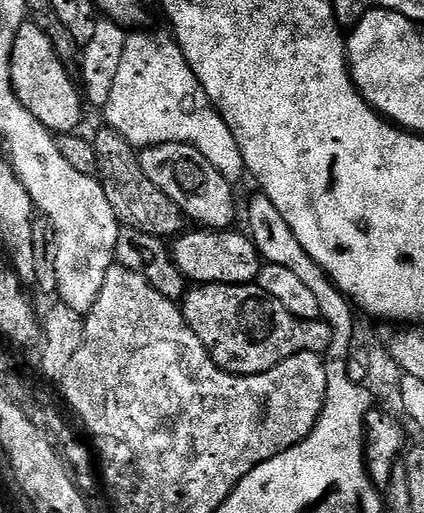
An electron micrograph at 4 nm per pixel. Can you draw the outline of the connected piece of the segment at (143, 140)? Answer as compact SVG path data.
M136 30L128 34L125 38L125 49L122 53L122 62L119 63L118 74L115 75L114 86L111 87L109 101L102 108L107 127L113 128L118 134L122 134L122 138L126 138L126 142L130 142L133 148L139 150L149 148L150 146L158 146L159 144L189 144L194 146L194 150L198 150L198 154L202 154L202 158L206 158L206 162L210 162L210 166L214 166L214 170L218 170L218 174L222 174L222 178L226 178L229 184L239 185L240 179L245 179L246 169L244 159L242 158L242 150L238 150L238 142L234 142L234 134L230 134L230 126L226 126L226 122L221 118L220 111L210 102L210 98L206 94L206 90L202 90L202 86L198 82L198 78L194 74L194 70L190 70L190 66L186 62L186 58L182 54L182 50L177 46L175 39L171 35L159 36L156 32L148 32L149 30Z

